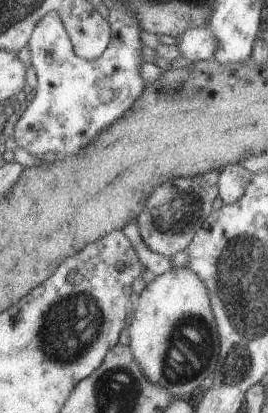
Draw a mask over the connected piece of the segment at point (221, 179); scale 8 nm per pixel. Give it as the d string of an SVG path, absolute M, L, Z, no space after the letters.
M237 163L226 164L220 169L216 187L222 204L238 201L252 173Z

